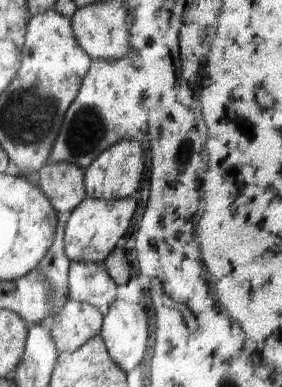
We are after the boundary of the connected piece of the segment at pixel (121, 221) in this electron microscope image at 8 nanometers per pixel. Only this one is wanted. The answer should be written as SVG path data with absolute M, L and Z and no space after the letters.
M86 197L72 210L64 232L65 253L70 261L103 263L105 258L120 244L136 212L135 199L104 200Z

